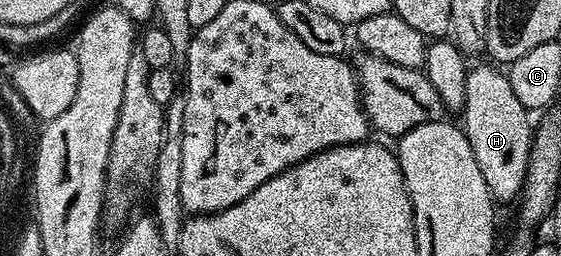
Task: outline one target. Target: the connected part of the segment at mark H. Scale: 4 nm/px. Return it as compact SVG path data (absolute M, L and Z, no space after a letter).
M471 65L466 71L466 103L461 109L460 125L466 131L468 144L472 144L472 156L476 156L488 192L495 203L502 204L521 195L534 135L531 115L520 104L516 92L512 92L509 77L503 71L501 74L497 65L489 65Z

